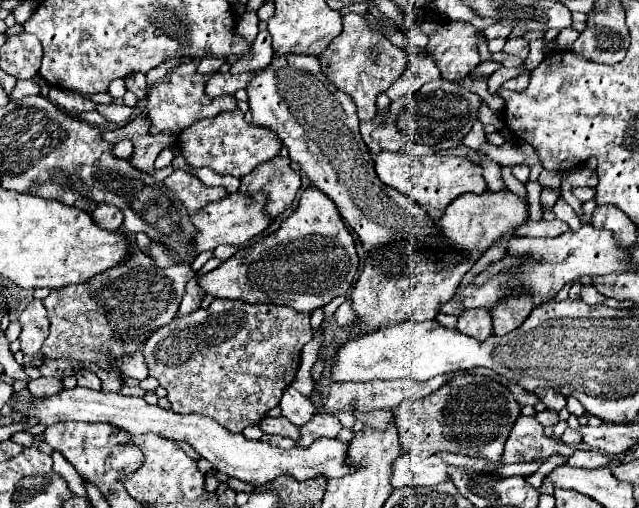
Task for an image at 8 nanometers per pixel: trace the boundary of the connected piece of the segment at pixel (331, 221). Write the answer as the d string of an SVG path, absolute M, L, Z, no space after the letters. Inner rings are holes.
M309 186L301 192L297 210L287 220L283 220L273 234L263 236L259 242L251 246L239 248L239 252L227 258L221 266L217 266L207 274L201 274L199 284L205 290L205 294L211 294L213 298L231 298L245 302L271 298L273 302L269 304L281 304L291 306L299 312L311 312L319 306L329 304L335 296L347 294L349 286L353 284L353 278L357 276L357 270L359 270L359 256L355 250L355 240L347 230L337 206L319 188Z

